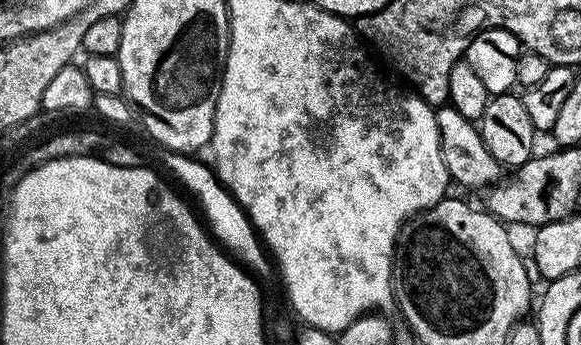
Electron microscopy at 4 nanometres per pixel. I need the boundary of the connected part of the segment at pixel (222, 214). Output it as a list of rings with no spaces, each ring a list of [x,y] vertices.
[[[168,152],[165,157],[166,165],[203,203],[205,215],[208,219],[206,219],[206,222],[211,228],[212,236],[228,252],[236,256],[241,255],[255,270],[261,273],[267,272],[271,263],[269,259],[268,261],[265,259],[266,254],[264,248],[262,247],[258,234],[251,225],[251,220],[247,218],[246,211],[240,207],[234,196],[223,187],[214,170],[208,164],[205,166],[193,160],[196,158],[180,152]]]

